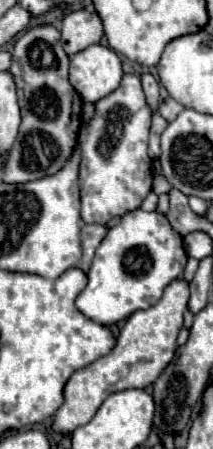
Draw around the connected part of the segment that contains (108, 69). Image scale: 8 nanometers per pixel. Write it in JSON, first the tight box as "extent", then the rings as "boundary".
{"extent":[69,44,121,102],"boundary":[[[93,44],[71,58],[69,76],[83,100],[97,102],[121,84],[121,58],[113,48]]]}

